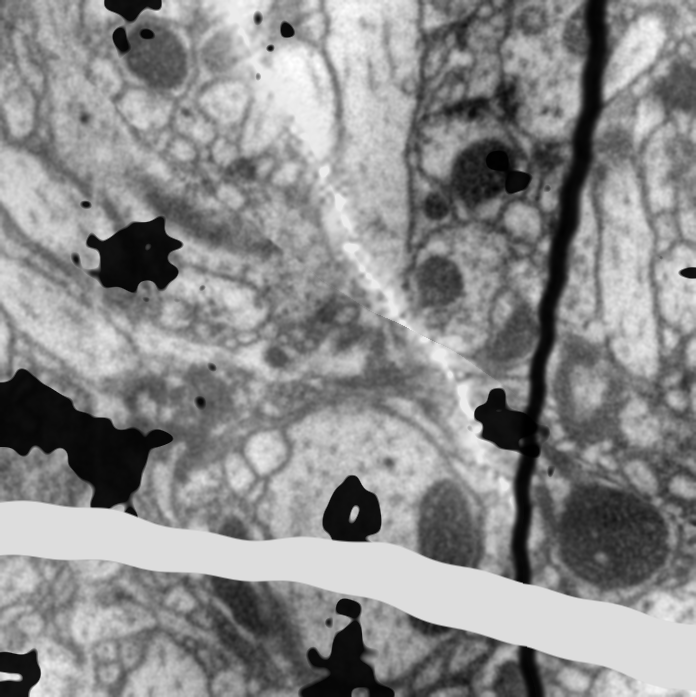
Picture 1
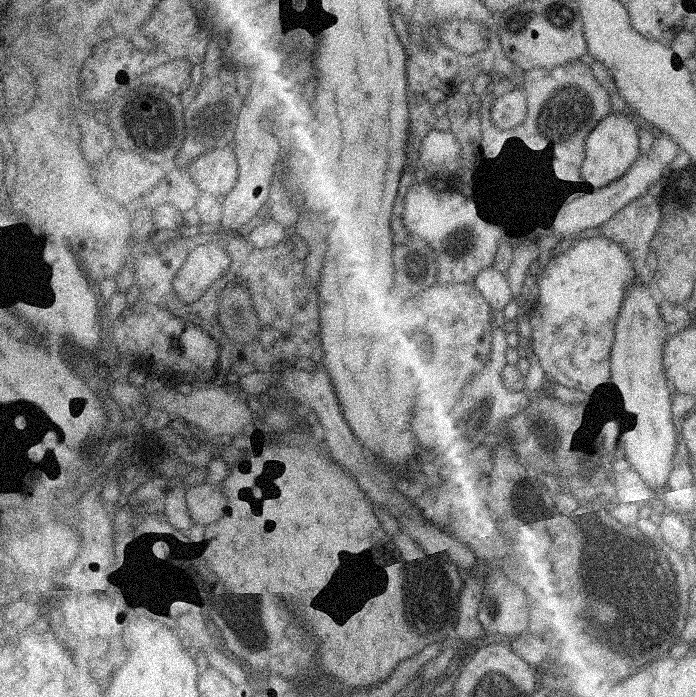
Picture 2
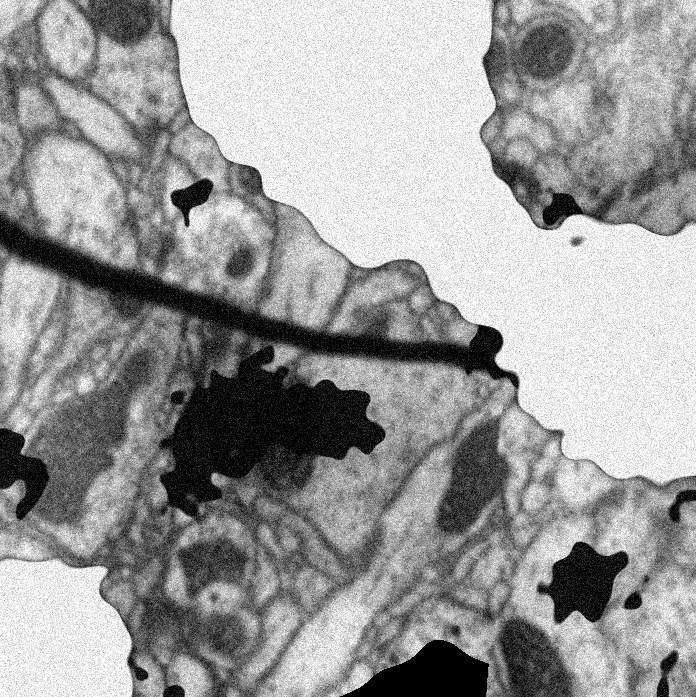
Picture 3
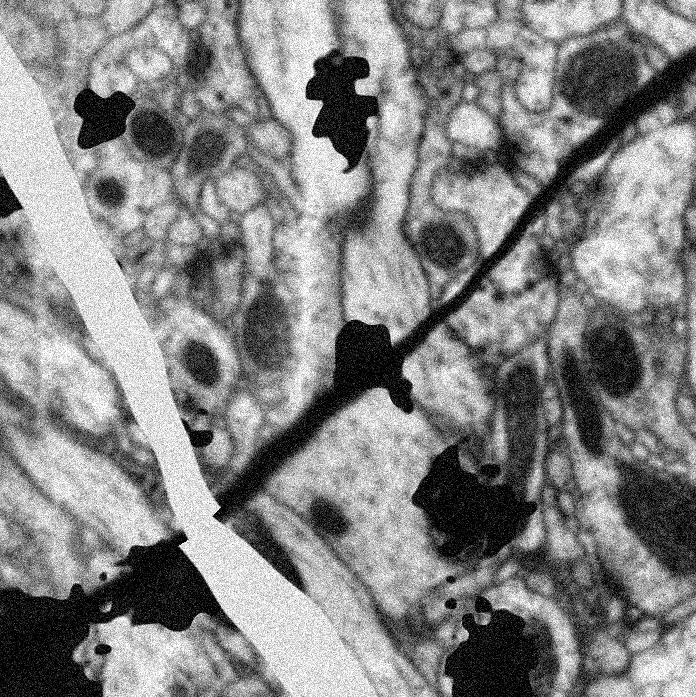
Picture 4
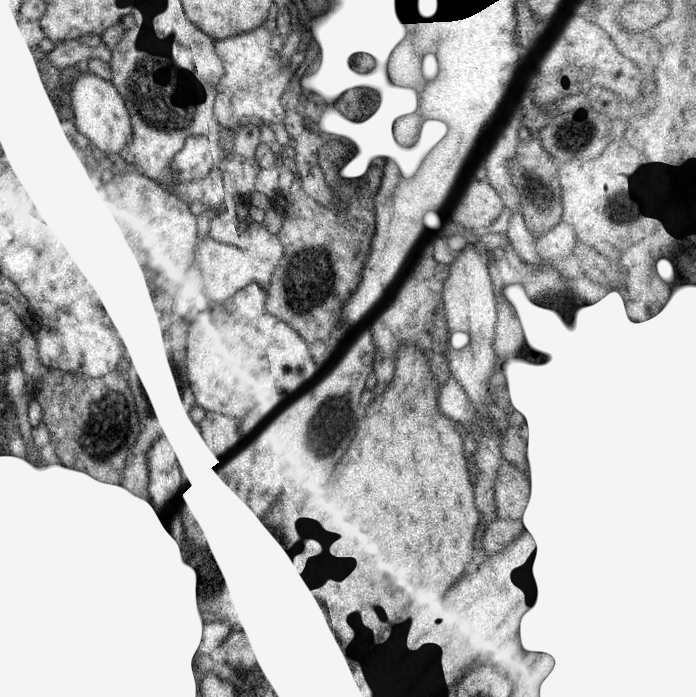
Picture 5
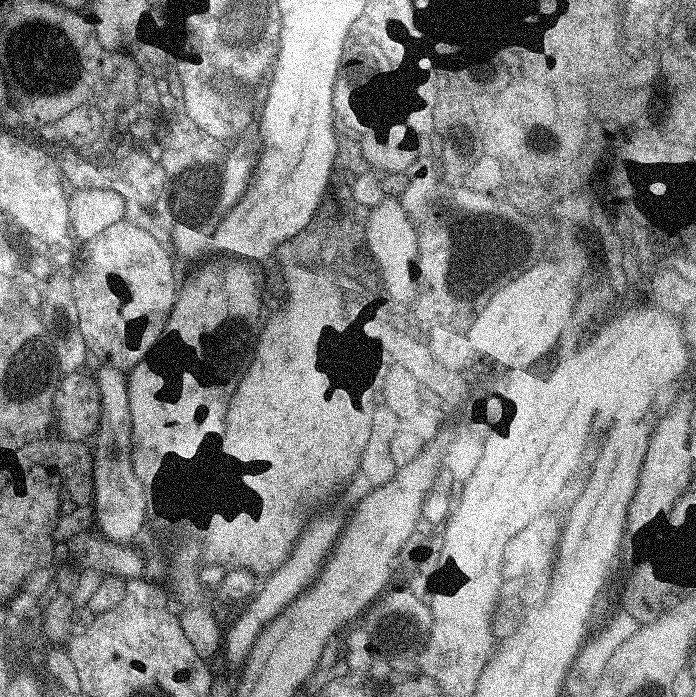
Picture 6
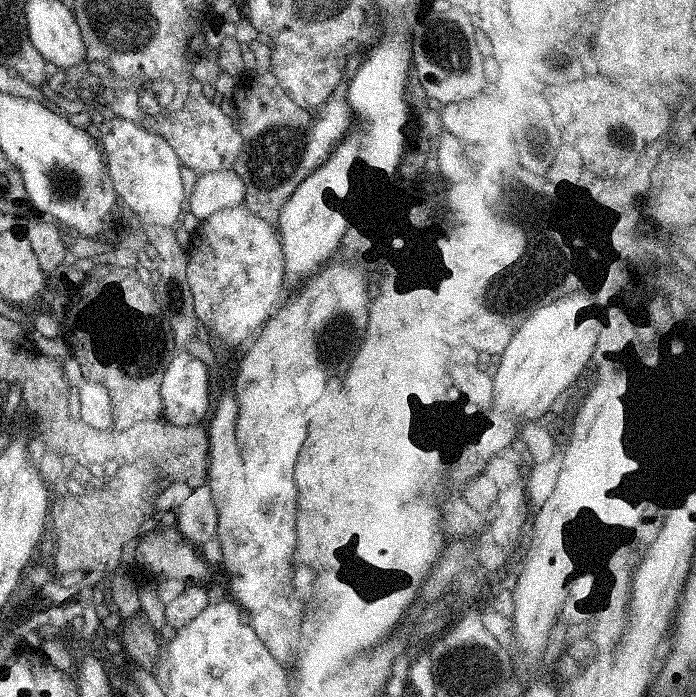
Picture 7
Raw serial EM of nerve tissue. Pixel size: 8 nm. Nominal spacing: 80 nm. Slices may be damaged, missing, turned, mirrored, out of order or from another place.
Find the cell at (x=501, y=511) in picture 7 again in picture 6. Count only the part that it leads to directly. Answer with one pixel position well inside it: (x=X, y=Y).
(x=433, y=507)

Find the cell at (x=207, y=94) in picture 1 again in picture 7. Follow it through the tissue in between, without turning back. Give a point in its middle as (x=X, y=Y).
(x=472, y=123)

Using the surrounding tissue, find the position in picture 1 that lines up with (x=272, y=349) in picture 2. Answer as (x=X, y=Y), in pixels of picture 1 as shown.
(x=318, y=302)

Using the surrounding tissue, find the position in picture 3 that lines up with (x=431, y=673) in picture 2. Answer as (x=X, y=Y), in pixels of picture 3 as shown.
(x=279, y=538)

